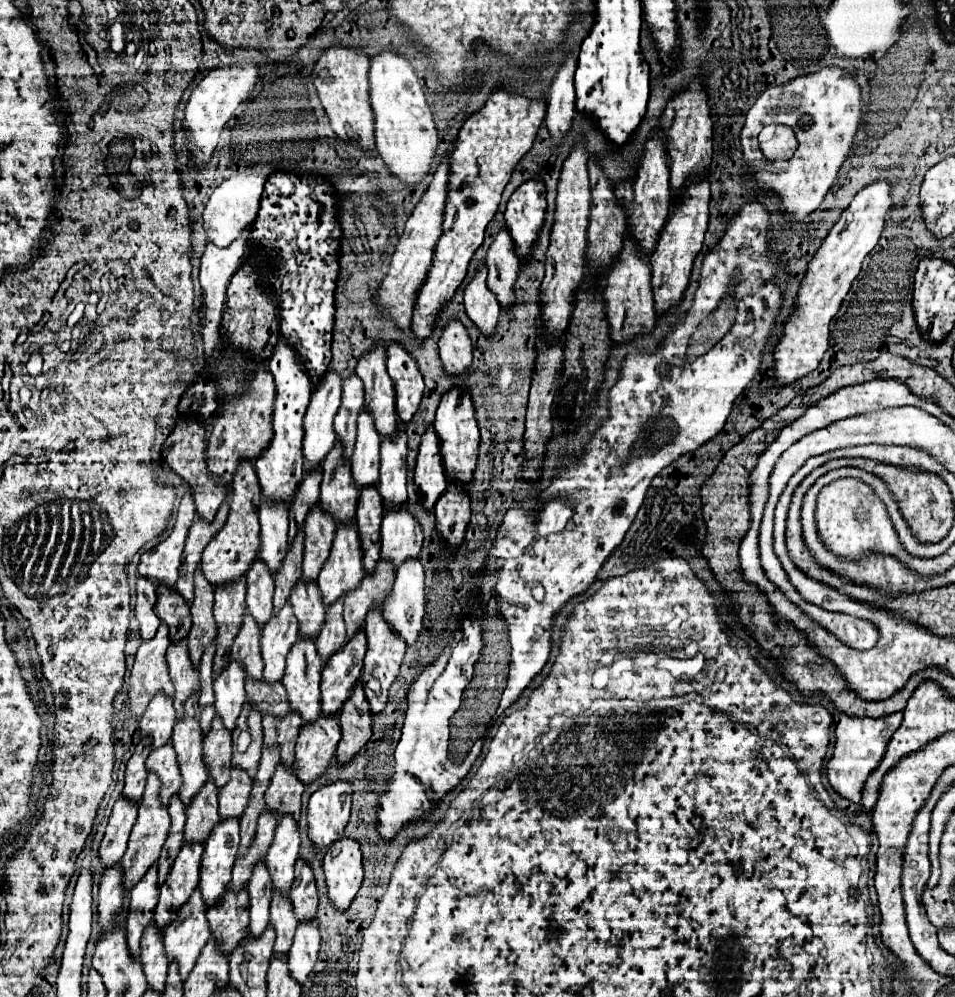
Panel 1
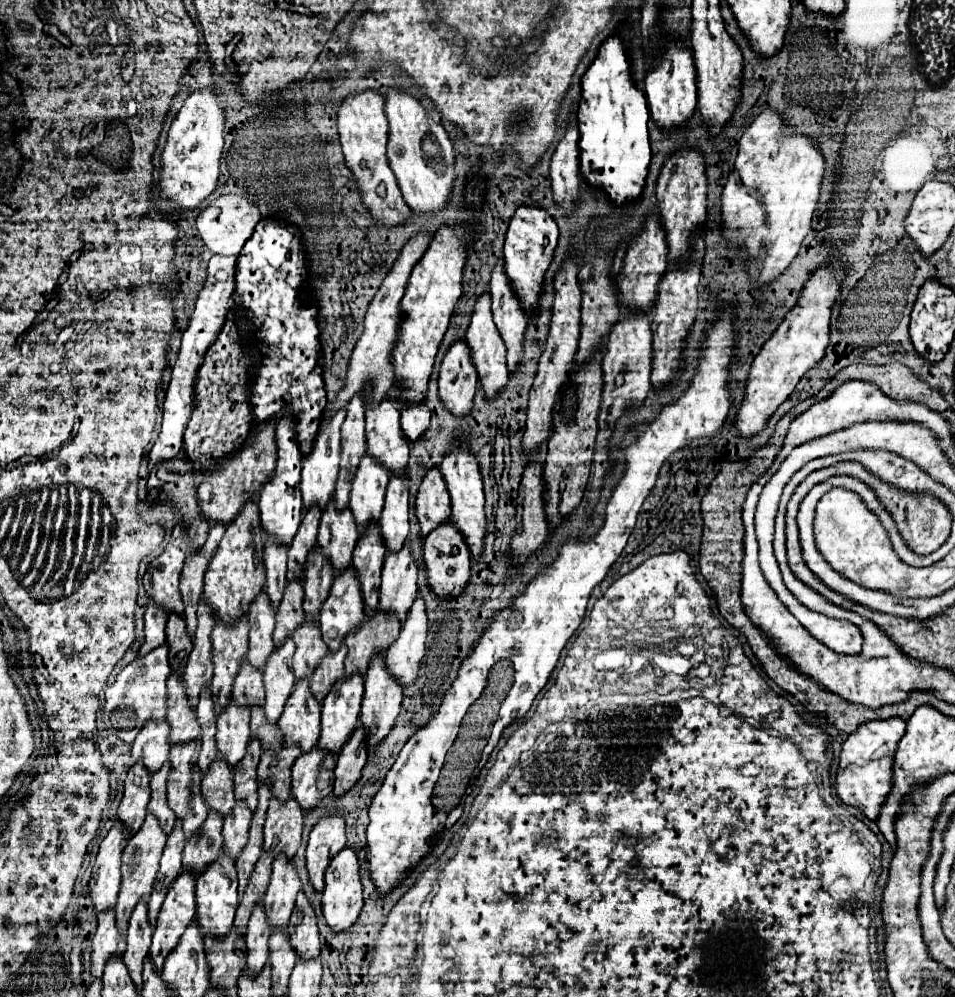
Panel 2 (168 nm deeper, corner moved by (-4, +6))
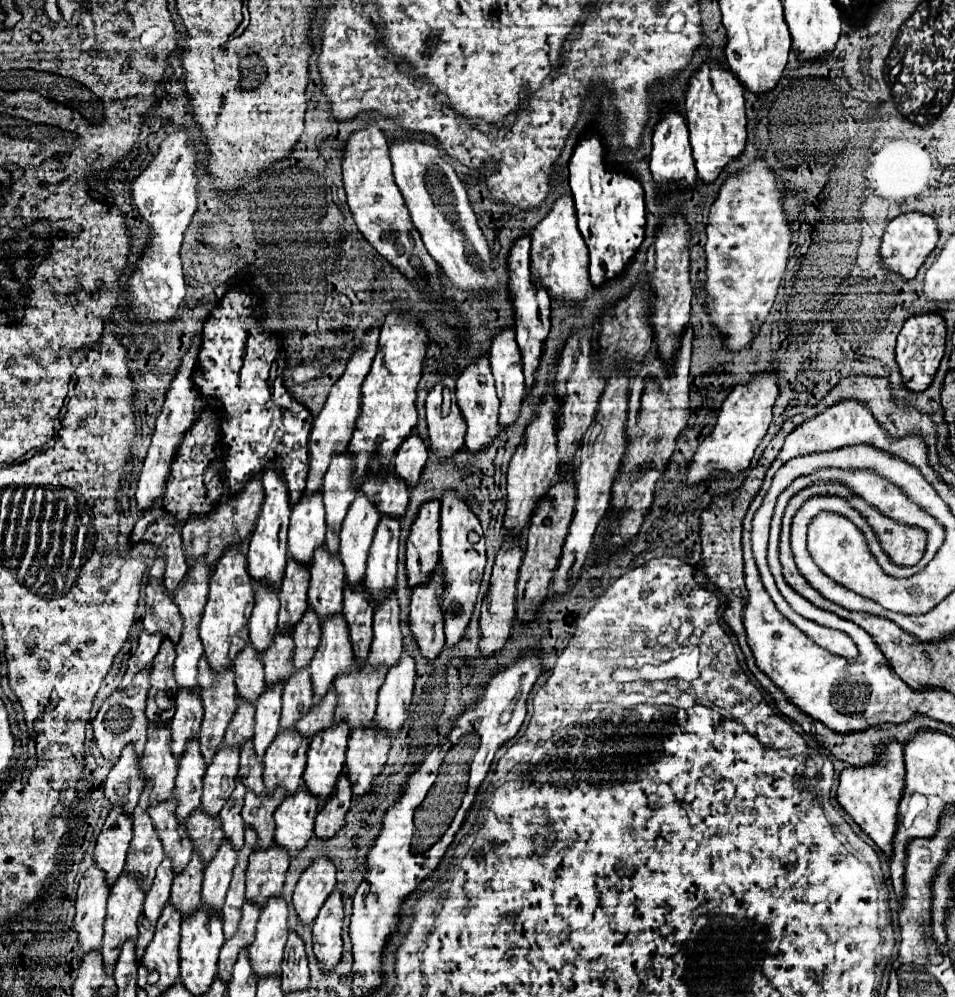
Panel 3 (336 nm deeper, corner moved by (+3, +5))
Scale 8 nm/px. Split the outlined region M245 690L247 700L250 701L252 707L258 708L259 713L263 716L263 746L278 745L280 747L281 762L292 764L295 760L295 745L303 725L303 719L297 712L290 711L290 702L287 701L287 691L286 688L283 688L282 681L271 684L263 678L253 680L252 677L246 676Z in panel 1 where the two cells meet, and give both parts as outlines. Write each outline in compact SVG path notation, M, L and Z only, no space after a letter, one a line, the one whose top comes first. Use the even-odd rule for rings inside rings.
M246 676L245 690L247 700L252 707L258 708L262 716L271 714L285 717L290 712L290 702L287 701L287 691L283 688L282 681L271 684L263 678L253 680L252 677Z
M288 712L285 717L263 716L264 742L263 746L278 745L280 747L281 762L292 764L295 760L295 745L303 719L297 712Z

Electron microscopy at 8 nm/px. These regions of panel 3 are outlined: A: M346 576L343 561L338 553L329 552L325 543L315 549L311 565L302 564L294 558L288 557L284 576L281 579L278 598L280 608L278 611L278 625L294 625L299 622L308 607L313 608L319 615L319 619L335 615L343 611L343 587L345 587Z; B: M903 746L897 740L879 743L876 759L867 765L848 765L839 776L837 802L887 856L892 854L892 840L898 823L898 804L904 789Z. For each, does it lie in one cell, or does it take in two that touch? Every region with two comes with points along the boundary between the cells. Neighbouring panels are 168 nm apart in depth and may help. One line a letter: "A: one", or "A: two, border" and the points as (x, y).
A: two, border (310, 565), (308, 567), (309, 585), (307, 588), (307, 603), (309, 606)
B: one

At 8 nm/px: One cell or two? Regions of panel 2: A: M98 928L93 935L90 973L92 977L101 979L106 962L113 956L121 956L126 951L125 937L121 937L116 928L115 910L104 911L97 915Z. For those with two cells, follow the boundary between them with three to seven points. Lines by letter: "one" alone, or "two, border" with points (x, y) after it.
A: one

